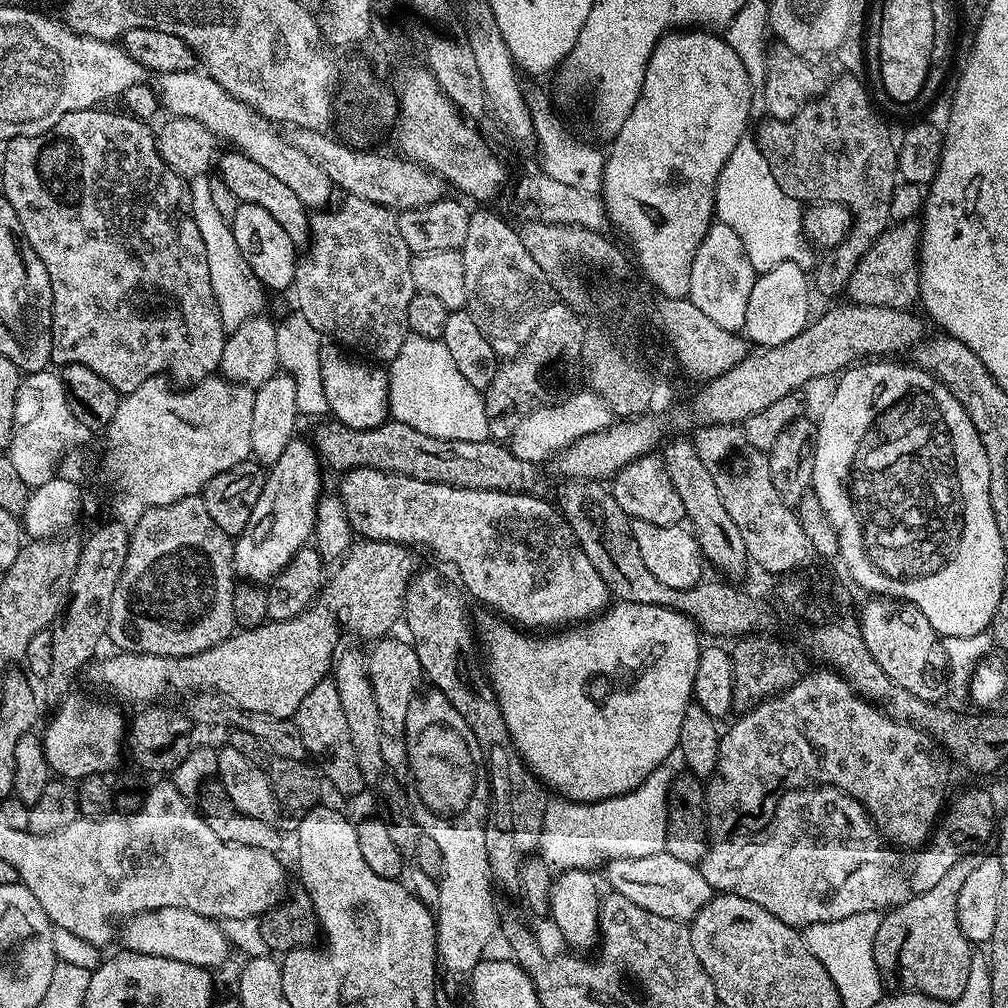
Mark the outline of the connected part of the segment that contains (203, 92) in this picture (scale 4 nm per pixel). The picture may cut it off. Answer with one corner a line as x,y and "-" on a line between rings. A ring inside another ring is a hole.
200,70
190,72
166,72
159,77
158,95
163,111
169,117
193,120
203,128
211,130
221,141
229,140
233,149
246,153
258,166
263,166
269,174
274,174
309,210
324,210
329,207
328,199
334,193
334,185
326,176
322,166
309,155
292,146
287,135
277,130
262,114
258,114
246,102
234,98
213,76

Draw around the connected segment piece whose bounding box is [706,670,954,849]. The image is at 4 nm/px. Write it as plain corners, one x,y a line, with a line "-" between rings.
831,670
816,671
820,672
812,672
809,676
801,675
796,683
790,685
785,692
771,696
769,700
764,700
760,704
752,705
751,708
740,714
740,717
737,715
735,717
735,720
737,719
736,724
730,725
728,732
726,728
726,731
721,735
720,757
718,758
716,775
711,777
706,784
706,827
709,833
716,838
728,838
736,834
732,832
738,831
739,828
753,827
752,829
755,829
757,825
763,826
768,823
774,814
776,803
780,801
784,793
791,792
793,788
831,786
833,788
842,788
844,791
849,792
859,804
865,806
876,804
876,812
874,808
876,826
887,839
889,836
893,840
889,840
893,845
899,846
901,849
916,847
916,849
919,849
933,835
934,829
941,819
942,809
945,807
944,795
948,792
948,775
951,774
952,768
954,769
952,757
945,752
942,745
930,734
918,730
913,724
899,724
898,721
892,720
887,714
881,712
869,700
864,700
860,696
857,696
855,690
836,672

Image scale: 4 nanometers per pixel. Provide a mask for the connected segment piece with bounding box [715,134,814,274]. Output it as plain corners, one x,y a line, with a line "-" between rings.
751,135
743,136
738,146
734,146
734,154
726,158
726,166
722,166
722,174
716,183
715,219
730,226
730,230
742,238
746,258
750,258
750,266
754,266
757,274
782,266
782,262
799,267
801,264
808,269
813,267
814,252
804,239
801,201
787,196
782,186
774,182
774,174
770,174
770,166
766,158
762,158
760,147

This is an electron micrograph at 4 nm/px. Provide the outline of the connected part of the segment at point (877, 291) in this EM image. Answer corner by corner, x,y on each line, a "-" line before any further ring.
919,219
901,220
893,223
877,238
875,246
865,254
854,270
848,283
847,299
853,304
878,306
879,308
911,309
920,299
920,229

